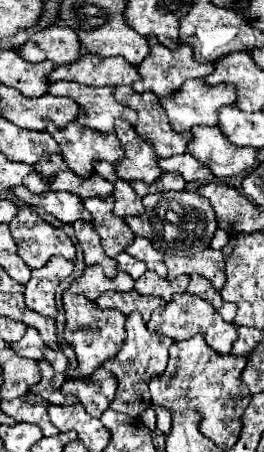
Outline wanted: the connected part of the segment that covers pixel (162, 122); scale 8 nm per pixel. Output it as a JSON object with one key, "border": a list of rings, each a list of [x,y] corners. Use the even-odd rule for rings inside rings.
{"border":[[[115,86],[115,98],[121,104],[127,104],[137,112],[135,132],[153,146],[153,152],[161,158],[183,154],[187,142],[191,140],[191,132],[179,134],[171,130],[165,110],[161,108],[157,96],[153,92],[137,94],[131,86]]]}

